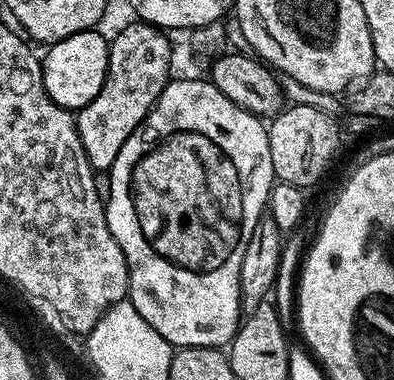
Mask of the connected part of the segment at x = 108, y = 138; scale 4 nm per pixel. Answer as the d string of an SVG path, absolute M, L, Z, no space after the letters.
M132 20L129 26L117 32L116 39L111 39L106 80L98 96L75 115L78 136L93 171L111 171L114 160L118 160L118 152L122 152L122 144L139 131L158 96L168 87L173 74L172 46L167 37L169 35L161 27Z

